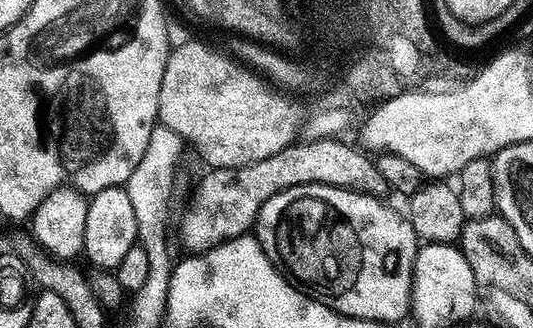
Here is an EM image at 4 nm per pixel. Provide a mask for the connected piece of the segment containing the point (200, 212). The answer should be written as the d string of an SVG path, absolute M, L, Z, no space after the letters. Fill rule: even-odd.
M313 139L310 143L300 143L283 148L275 153L275 157L263 157L263 161L255 161L246 167L206 170L206 175L198 183L196 181L195 190L188 196L189 208L181 219L181 243L186 247L184 250L189 253L210 251L227 239L246 234L254 226L262 205L275 197L275 193L295 185L322 183L345 187L364 195L385 197L390 194L383 173L379 173L376 162L364 150L356 151L351 144L340 143L337 139Z

